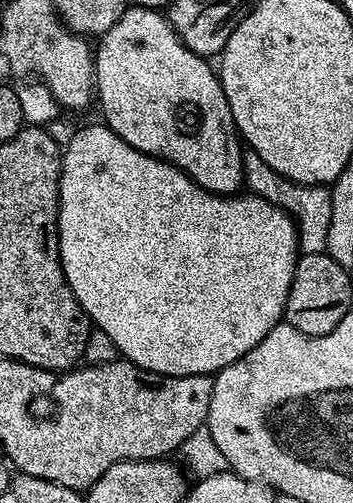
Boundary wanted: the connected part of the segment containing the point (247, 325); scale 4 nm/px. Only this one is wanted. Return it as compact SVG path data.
M98 126L81 128L63 151L63 172L59 178L59 260L65 277L88 319L98 330L100 327L107 334L108 341L128 363L136 363L142 371L160 377L214 376L233 361L245 357L245 353L252 351L284 318L289 285L293 285L295 261L301 254L295 220L280 207L250 193L243 193L244 195L240 194L238 197L213 195L193 182L178 167L154 155L133 149L133 145L113 133L110 127Z

